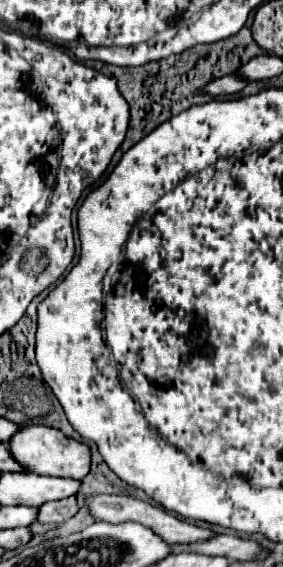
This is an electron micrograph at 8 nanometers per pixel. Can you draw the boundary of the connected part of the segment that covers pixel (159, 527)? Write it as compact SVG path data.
M94 494L94 496L82 496L82 500L86 502L88 506L88 512L94 520L100 520L100 522L110 522L110 524L120 524L120 522L140 522L144 524L146 528L150 528L152 532L156 532L158 536L162 536L162 540L166 542L178 542L178 544L190 544L190 542L196 542L196 540L204 540L208 536L212 536L214 532L206 530L206 528L200 528L200 526L194 526L190 522L184 522L184 520L178 520L176 516L168 514L164 508L158 508L158 506L152 506L148 502L142 502L138 498L132 498L132 496L114 496L114 494Z

